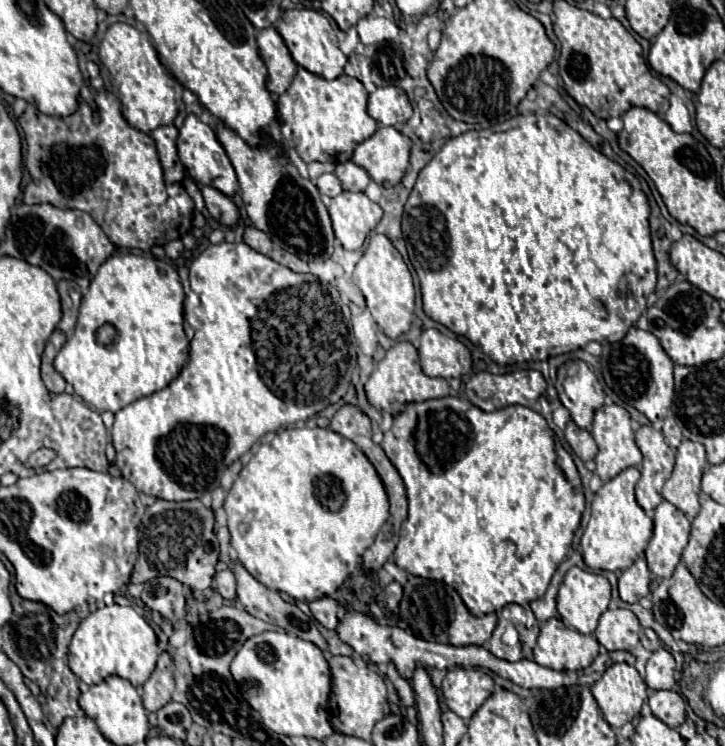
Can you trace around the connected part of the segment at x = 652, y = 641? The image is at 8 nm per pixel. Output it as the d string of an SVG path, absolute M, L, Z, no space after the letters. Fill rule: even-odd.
M646 629L644 634L640 638L642 646L654 652L660 646L660 640L657 637L656 633L651 629Z

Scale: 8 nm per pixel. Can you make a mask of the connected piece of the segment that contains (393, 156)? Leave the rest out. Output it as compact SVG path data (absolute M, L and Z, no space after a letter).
M382 126L356 146L352 162L364 168L376 184L394 188L408 168L408 156L410 140L396 128Z

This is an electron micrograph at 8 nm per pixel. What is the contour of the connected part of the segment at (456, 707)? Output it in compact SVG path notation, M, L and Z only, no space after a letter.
M463 667L452 668L442 682L442 694L446 706L462 720L470 720L472 714L492 694L492 690L494 680L478 668L470 670Z

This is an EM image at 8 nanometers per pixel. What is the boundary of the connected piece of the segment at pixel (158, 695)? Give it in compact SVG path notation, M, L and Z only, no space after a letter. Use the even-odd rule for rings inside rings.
M162 652L156 664L156 670L142 686L142 700L148 712L158 712L164 704L172 700L172 692L174 692L172 670L174 670L172 658L168 656L168 652Z

